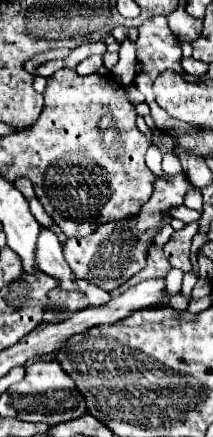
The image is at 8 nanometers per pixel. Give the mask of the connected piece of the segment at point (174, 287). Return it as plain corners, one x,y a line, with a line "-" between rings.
173,268
167,276
165,276
165,290
169,296
175,296
181,292
181,280
183,280
183,272
179,268

